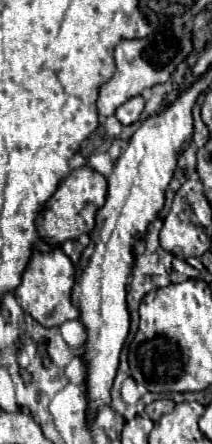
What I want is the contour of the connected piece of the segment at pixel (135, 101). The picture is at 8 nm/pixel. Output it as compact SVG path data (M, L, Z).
M141 95L129 99L125 105L121 105L121 107L115 111L117 121L119 121L121 125L131 125L131 123L135 123L135 121L139 119L141 111L143 111L143 105L145 105L145 101L143 101Z

